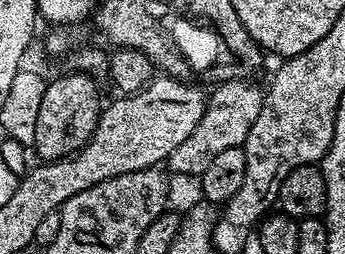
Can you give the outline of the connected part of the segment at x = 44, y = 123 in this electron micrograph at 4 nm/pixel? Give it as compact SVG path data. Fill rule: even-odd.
M66 71L66 76L50 79L43 90L43 100L35 123L32 151L37 151L37 160L48 162L73 156L91 138L103 111L103 99L97 89L98 81L83 73Z

